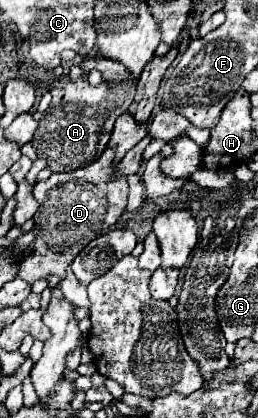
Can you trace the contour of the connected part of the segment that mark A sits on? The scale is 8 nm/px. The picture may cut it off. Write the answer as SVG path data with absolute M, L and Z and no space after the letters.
M88 57L82 61L82 67L98 69L104 75L104 83L100 87L92 87L82 77L76 83L72 83L68 77L60 77L58 81L54 81L50 89L52 103L38 121L38 129L32 139L38 157L42 157L48 163L46 167L52 173L74 171L96 161L110 139L116 117L126 113L126 109L134 101L132 89L136 89L136 79L120 63L112 63L100 57Z

